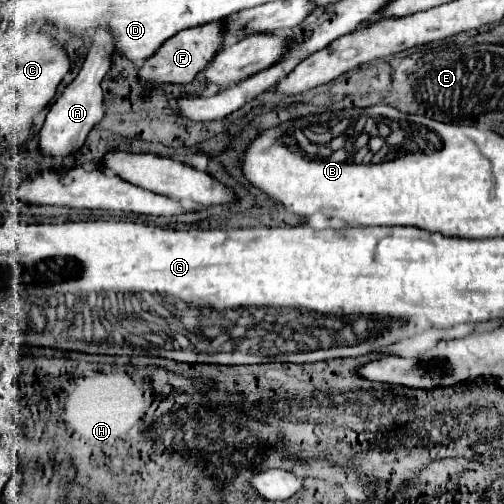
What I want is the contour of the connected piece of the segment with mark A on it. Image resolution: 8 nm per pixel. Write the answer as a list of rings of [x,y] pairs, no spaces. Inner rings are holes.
[[[98,29],[92,35],[92,49],[78,73],[78,77],[64,89],[64,93],[54,101],[54,105],[50,107],[44,127],[40,131],[40,153],[46,157],[68,157],[72,153],[76,153],[88,133],[102,121],[104,117],[104,103],[102,103],[102,89],[100,89],[100,81],[106,75],[106,71],[110,69],[110,61],[112,61],[112,35],[106,29]]]

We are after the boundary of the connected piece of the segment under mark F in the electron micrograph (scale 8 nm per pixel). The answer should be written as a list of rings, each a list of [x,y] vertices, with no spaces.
[[[212,21],[200,27],[184,29],[178,35],[170,37],[152,57],[144,61],[144,65],[138,69],[138,79],[146,87],[160,87],[160,85],[184,85],[190,83],[216,55],[216,51],[222,47],[222,21]]]

